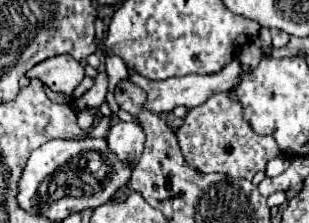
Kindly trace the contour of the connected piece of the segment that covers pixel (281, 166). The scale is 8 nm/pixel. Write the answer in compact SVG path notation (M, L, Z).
M278 156L278 158L274 158L274 160L268 162L265 173L267 177L278 176L278 174L282 174L288 166L290 166L290 158L288 158L288 156Z

